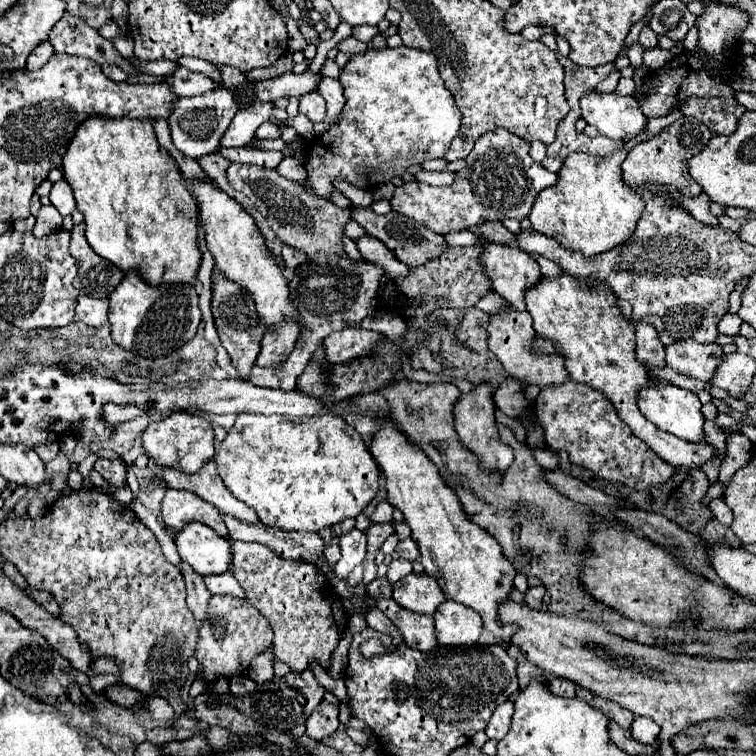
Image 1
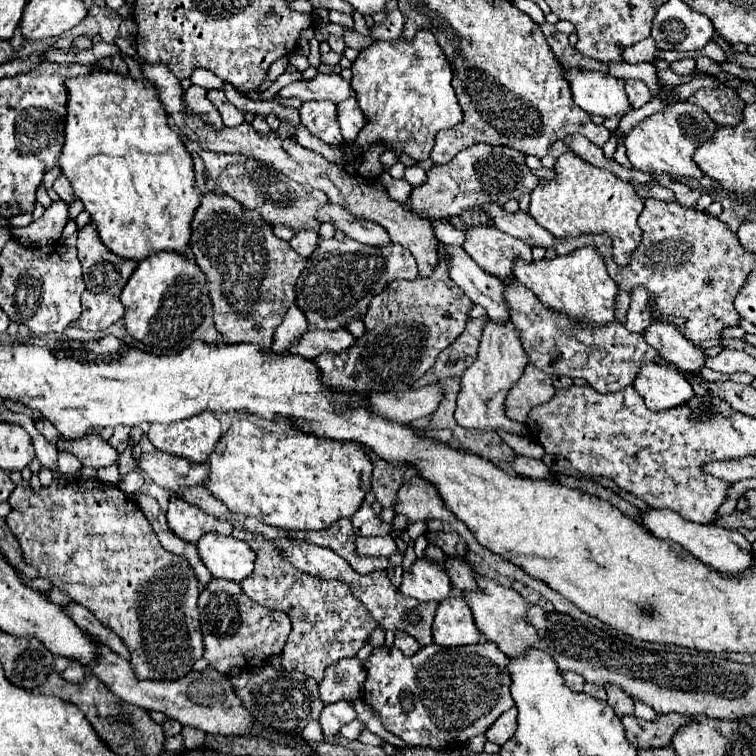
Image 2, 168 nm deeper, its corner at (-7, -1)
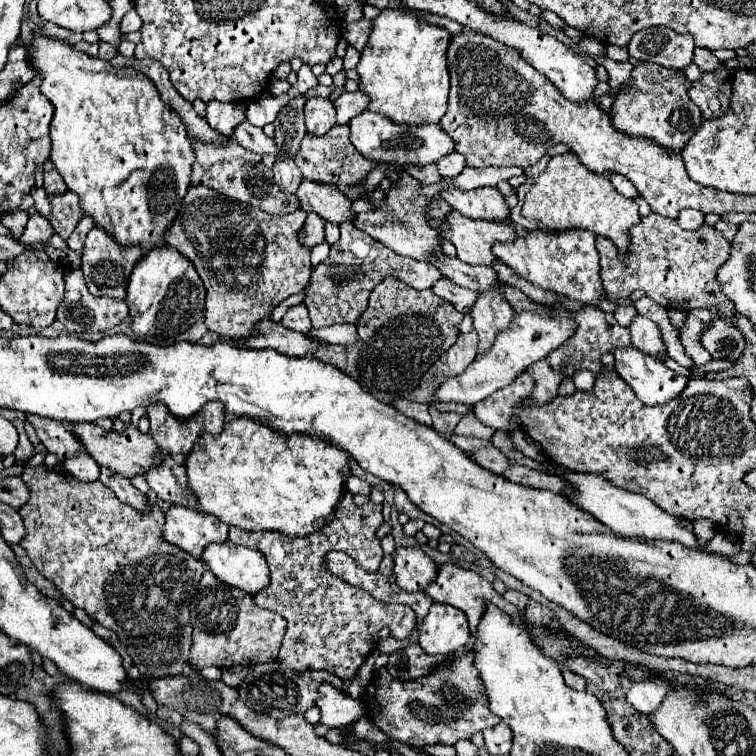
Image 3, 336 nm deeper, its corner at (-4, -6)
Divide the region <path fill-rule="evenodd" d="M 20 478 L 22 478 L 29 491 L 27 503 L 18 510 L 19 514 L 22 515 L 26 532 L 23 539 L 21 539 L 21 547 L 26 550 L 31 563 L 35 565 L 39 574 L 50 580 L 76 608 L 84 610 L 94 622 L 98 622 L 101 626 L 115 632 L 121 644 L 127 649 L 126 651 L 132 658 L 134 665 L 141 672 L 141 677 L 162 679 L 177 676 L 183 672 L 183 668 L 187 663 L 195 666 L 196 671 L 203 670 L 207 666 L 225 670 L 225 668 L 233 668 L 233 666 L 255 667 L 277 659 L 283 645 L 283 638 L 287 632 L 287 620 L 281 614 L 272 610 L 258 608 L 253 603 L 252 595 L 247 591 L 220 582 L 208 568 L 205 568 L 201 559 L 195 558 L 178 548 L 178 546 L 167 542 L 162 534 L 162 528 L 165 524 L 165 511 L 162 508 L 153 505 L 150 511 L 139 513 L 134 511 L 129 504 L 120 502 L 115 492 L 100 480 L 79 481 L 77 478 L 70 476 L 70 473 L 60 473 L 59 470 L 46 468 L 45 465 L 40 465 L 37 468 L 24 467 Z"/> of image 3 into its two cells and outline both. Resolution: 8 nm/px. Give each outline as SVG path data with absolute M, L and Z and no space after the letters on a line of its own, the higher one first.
M40 465L37 468L24 467L20 478L22 478L29 491L27 503L18 510L19 514L22 515L26 532L23 539L21 539L20 545L26 550L31 563L35 565L39 574L50 580L62 592L62 595L68 598L76 608L84 610L94 622L98 622L101 626L105 626L105 628L115 632L121 644L127 649L126 651L132 658L134 665L141 672L141 677L162 679L181 674L188 663L192 646L193 628L190 621L189 604L196 594L197 587L199 587L205 565L201 559L191 556L188 552L184 552L184 550L170 544L163 538L162 528L165 524L165 511L157 505L153 505L150 511L139 513L134 511L129 504L120 502L115 492L100 480L79 481L77 478L70 476L70 473L60 473L59 470L46 468L45 465Z
M208 568L204 569L196 594L189 604L189 610L193 631L188 663L195 666L196 671L203 670L207 666L221 670L233 668L233 666L248 666L250 668L277 659L287 632L287 620L272 610L258 608L253 603L252 595L247 591L228 586L225 582L220 582Z

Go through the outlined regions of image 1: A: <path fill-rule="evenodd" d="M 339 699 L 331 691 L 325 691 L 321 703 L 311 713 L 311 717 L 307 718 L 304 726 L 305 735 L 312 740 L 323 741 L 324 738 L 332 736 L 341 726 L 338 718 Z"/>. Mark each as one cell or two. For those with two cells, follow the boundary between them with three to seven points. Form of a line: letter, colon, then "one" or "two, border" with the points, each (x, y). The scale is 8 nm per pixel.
A: one

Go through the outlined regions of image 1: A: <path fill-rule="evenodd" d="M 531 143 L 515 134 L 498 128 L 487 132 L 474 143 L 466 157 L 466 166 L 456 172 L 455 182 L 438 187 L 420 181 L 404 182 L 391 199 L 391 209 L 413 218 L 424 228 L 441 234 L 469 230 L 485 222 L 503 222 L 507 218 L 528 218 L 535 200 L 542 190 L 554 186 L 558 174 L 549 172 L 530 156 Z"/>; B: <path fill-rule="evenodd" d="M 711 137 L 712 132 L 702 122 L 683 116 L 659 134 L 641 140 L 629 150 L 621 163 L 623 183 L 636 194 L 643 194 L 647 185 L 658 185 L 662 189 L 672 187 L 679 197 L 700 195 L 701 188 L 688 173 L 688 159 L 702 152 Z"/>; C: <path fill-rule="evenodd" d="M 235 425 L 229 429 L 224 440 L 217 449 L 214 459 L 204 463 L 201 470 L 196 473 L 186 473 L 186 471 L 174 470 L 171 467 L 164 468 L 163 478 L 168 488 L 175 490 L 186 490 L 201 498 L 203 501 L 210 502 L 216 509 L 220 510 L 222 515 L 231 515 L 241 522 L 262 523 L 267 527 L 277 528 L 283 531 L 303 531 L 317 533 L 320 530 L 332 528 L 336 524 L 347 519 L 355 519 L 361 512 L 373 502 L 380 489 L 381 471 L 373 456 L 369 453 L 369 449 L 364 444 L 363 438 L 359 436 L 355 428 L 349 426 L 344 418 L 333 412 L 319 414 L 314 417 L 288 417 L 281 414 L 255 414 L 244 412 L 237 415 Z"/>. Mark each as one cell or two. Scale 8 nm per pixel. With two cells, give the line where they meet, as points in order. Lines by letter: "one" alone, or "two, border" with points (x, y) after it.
A: one
B: one
C: two, border (214, 459), (218, 475), (226, 488), (239, 500), (244, 501), (255, 512), (260, 522)

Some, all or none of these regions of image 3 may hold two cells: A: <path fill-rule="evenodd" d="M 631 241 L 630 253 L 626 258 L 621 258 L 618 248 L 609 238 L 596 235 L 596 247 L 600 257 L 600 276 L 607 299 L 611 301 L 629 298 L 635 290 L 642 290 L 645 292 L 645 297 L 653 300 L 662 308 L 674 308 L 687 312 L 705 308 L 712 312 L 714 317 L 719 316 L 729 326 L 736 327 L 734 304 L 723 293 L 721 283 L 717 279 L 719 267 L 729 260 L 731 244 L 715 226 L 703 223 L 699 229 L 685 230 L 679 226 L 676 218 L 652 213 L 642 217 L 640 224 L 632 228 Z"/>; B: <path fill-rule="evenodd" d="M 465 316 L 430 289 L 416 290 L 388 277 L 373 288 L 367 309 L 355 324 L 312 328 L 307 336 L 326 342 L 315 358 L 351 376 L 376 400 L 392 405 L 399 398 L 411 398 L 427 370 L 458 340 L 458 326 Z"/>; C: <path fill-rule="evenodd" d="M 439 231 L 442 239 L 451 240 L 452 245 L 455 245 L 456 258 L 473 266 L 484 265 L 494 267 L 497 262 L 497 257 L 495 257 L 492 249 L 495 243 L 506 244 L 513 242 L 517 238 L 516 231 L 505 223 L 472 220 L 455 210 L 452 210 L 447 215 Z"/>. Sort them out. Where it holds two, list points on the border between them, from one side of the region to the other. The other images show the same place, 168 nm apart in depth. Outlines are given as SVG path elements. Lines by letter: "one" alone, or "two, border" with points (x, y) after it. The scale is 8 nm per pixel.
A: one
B: two, border (354, 324), (358, 335), (356, 342), (349, 345), (326, 343)
C: one

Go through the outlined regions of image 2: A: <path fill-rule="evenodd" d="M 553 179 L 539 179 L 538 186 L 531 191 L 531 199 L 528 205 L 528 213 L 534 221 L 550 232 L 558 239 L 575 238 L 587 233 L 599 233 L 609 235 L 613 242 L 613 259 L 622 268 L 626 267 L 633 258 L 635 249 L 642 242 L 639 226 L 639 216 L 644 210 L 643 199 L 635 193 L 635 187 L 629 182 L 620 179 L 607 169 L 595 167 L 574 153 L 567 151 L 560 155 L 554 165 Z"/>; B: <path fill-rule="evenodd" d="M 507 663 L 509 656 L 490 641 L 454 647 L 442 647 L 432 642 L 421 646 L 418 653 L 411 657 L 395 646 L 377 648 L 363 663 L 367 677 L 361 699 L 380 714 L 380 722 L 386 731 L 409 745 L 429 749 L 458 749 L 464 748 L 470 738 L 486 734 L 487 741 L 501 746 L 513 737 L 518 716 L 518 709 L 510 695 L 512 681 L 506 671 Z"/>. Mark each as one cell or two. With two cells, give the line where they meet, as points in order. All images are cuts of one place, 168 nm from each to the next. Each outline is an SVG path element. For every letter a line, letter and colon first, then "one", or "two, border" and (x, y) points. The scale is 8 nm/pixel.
A: one
B: two, border (514, 706), (506, 710), (485, 733)

